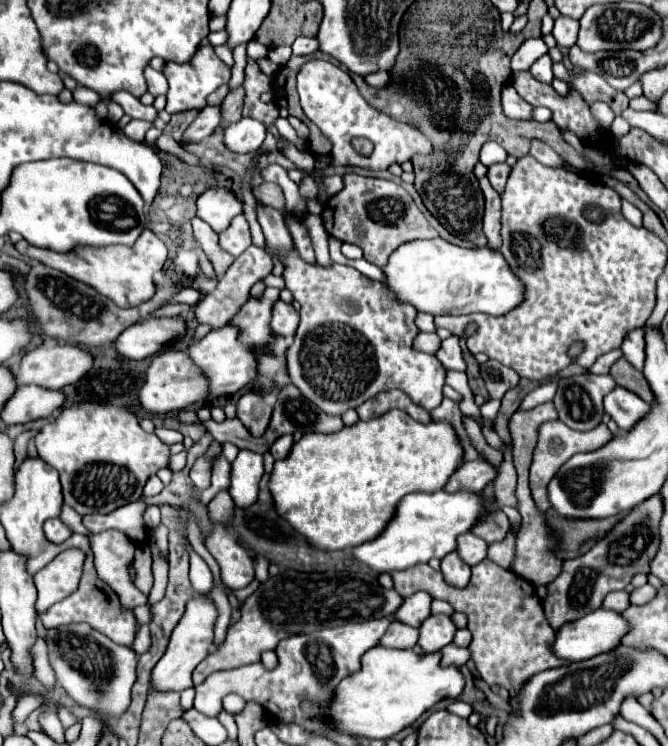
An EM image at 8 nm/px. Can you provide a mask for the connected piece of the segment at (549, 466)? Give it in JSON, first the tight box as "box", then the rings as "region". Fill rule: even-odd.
{"box":[529,421,611,511],"region":[[[547,421],[541,425],[539,429],[539,443],[535,447],[535,453],[533,453],[533,463],[531,463],[531,479],[529,479],[529,485],[531,485],[531,493],[533,493],[533,499],[537,503],[537,507],[541,511],[547,511],[551,507],[549,499],[547,499],[547,483],[555,477],[555,473],[559,471],[559,467],[569,461],[575,453],[583,453],[583,451],[595,451],[599,447],[603,447],[603,443],[607,443],[607,439],[611,439],[611,431],[607,429],[605,423],[601,423],[599,427],[583,433],[583,431],[575,431],[571,427],[567,427],[565,423],[561,421]]]}

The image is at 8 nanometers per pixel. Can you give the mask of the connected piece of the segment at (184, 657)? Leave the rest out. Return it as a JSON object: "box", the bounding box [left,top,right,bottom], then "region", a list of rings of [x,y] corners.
{"box":[151,595,219,691],"region":[[[193,595],[193,599],[187,603],[187,609],[181,621],[173,629],[165,655],[159,659],[159,663],[151,673],[151,687],[159,687],[159,691],[183,691],[193,687],[191,673],[207,657],[207,653],[213,647],[213,631],[215,631],[217,617],[219,617],[219,611],[211,595]]]}

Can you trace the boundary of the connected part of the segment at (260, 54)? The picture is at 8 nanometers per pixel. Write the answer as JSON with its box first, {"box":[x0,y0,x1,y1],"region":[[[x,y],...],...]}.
{"box":[247,41,267,61],"region":[[[249,41],[249,43],[247,43],[247,53],[249,53],[251,59],[259,61],[259,59],[267,57],[267,47],[263,47],[263,45],[257,43],[257,41]]]}

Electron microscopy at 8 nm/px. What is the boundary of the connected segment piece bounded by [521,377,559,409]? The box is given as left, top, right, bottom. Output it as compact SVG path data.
M559 377L539 385L537 389L533 389L521 403L521 409L533 409L535 405L541 405L545 401L551 401L555 397L555 391L557 391L557 383L559 383Z

